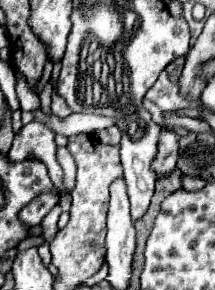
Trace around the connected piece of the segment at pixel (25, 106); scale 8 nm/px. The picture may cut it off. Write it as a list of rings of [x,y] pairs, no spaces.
[[[16,76],[16,94],[20,98],[20,106],[22,110],[38,110],[40,108],[40,98],[28,88],[24,76]]]

